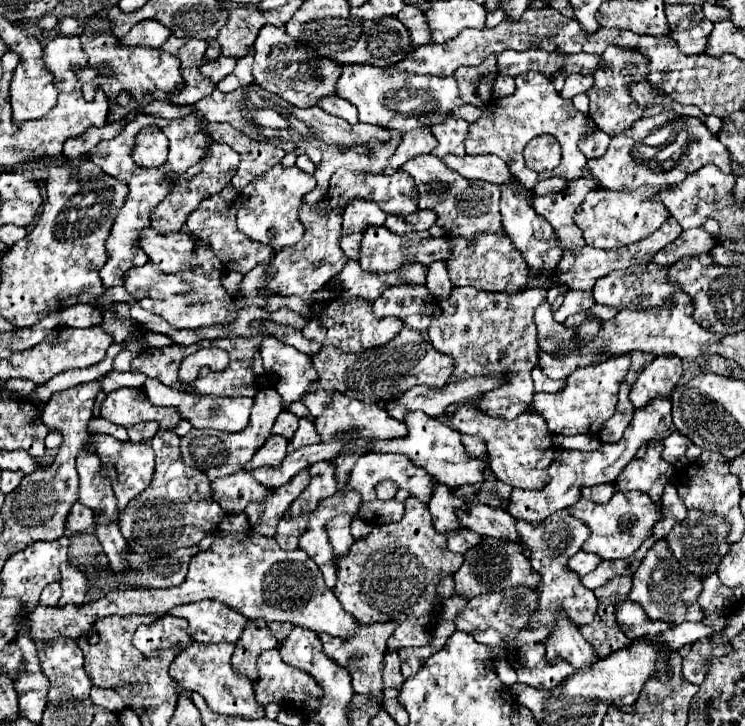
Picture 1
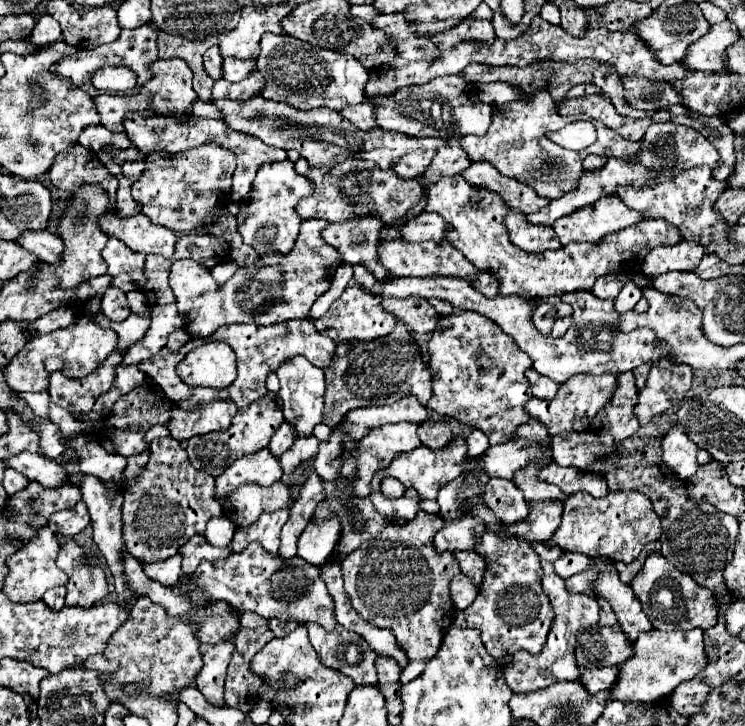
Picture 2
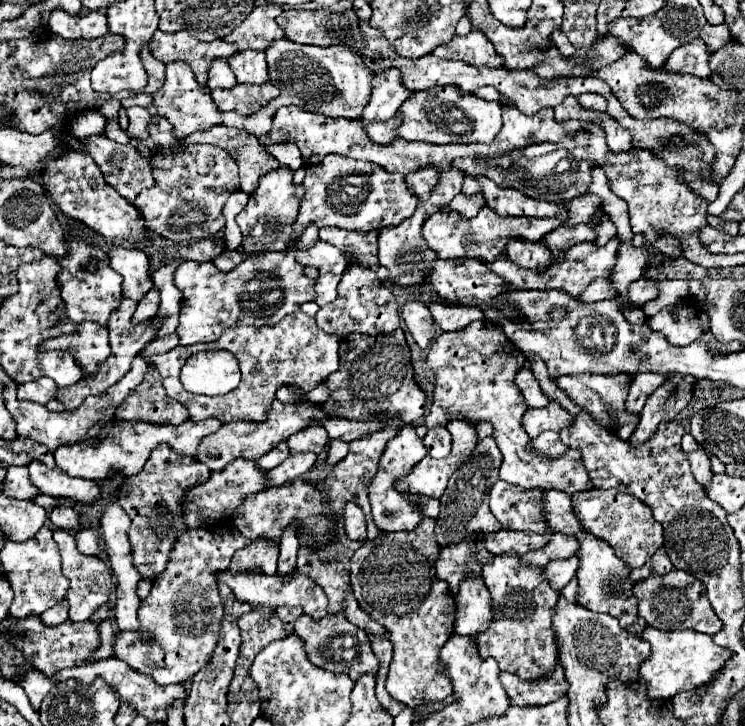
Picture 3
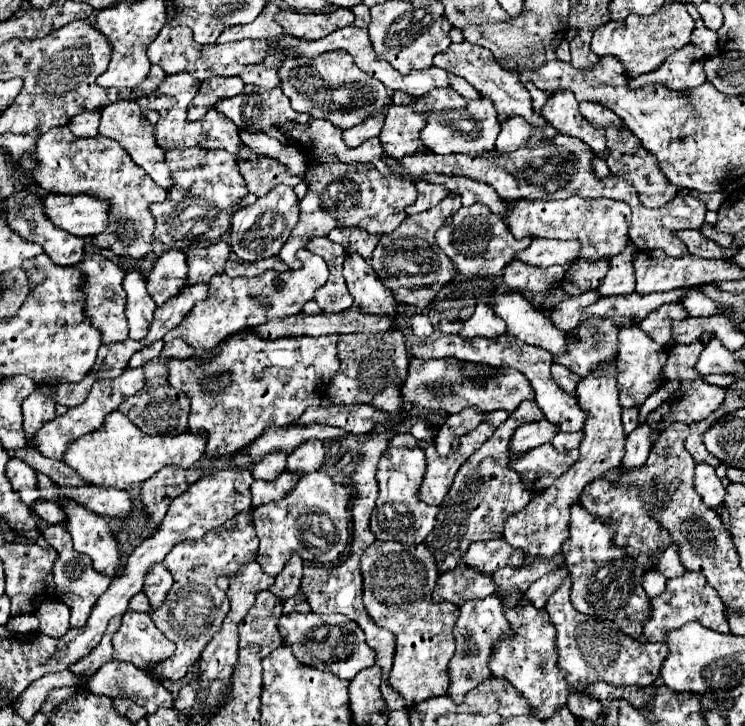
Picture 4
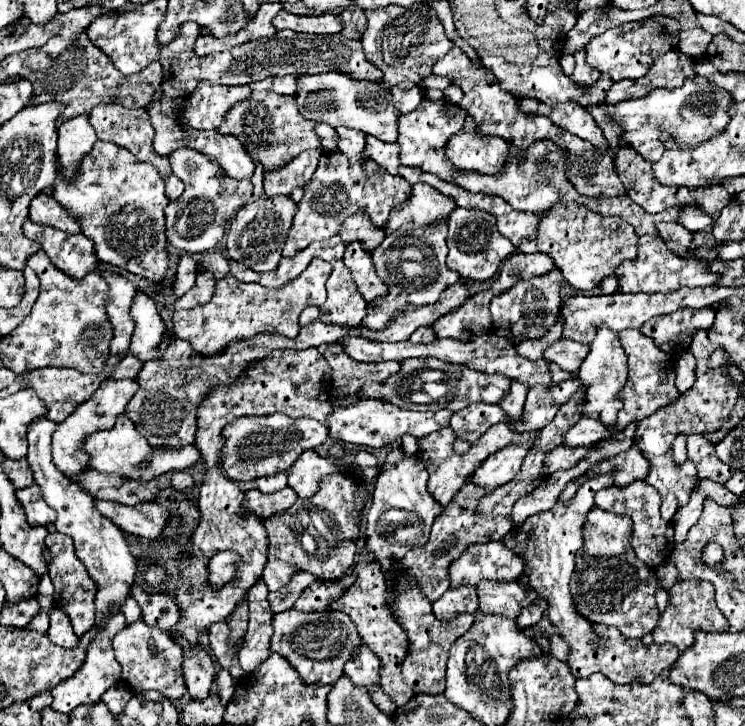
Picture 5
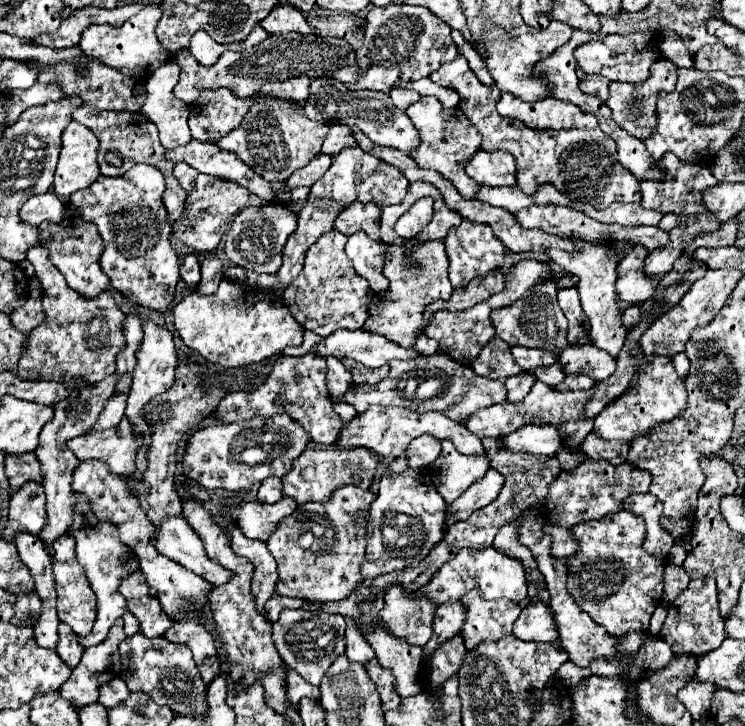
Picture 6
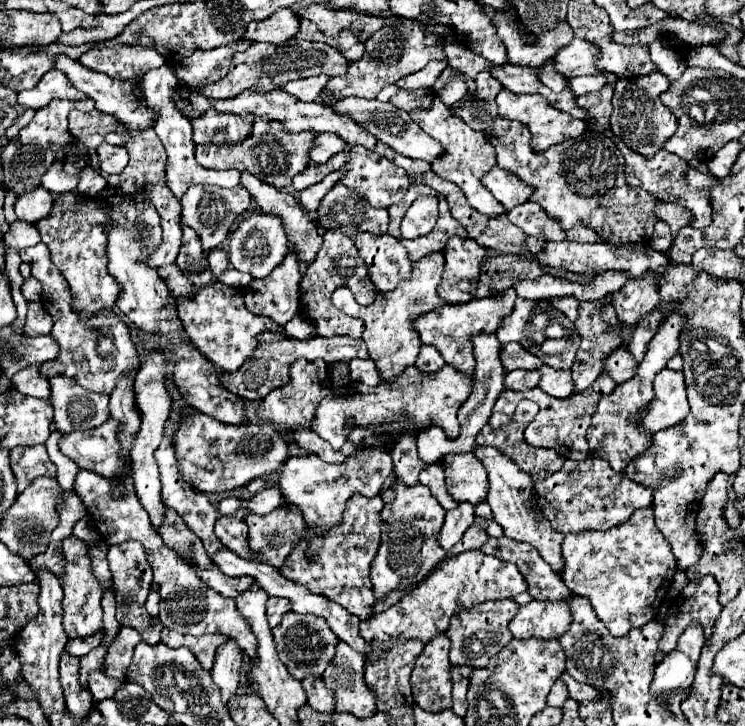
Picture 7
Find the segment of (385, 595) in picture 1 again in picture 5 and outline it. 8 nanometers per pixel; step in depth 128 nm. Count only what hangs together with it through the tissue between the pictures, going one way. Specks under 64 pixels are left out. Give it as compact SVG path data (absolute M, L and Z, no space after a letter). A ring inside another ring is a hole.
M390 568L386 572L386 586L388 586L388 608L394 614L394 620L404 628L408 636L408 656L402 662L402 680L416 692L416 694L442 694L446 682L446 660L452 642L462 636L470 626L474 616L472 614L458 614L452 620L438 620L432 612L430 600L422 594L416 584L416 578L406 570Z

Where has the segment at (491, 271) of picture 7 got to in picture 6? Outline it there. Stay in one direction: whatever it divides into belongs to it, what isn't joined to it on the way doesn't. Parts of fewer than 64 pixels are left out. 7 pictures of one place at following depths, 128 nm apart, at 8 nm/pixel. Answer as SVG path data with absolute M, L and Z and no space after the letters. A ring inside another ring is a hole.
M500 274L470 280L466 286L456 288L452 292L450 300L436 300L434 304L430 304L426 308L426 312L424 312L424 328L432 322L432 318L434 318L434 314L438 310L464 310L464 308L472 308L474 304L484 302L492 294L500 292L500 288L504 288L504 276L500 276Z

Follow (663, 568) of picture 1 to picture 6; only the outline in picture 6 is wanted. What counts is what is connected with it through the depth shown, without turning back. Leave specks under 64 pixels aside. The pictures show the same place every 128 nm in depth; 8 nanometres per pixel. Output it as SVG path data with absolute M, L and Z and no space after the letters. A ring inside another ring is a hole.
M712 578L690 580L688 588L670 602L666 622L660 630L660 638L674 650L674 654L700 656L708 650L718 648L726 638L726 622L718 612L718 590Z

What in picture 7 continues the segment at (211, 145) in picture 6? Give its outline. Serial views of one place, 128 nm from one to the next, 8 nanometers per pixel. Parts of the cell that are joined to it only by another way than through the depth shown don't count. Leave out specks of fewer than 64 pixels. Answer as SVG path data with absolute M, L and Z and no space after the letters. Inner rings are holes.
M242 172L240 176L240 184L250 192L250 196L256 200L256 204L262 208L262 212L268 212L268 214L280 214L282 220L284 220L284 228L288 232L288 240L290 240L290 250L298 250L300 252L300 260L302 260L302 274L304 274L304 268L308 266L308 256L314 256L316 254L316 248L320 246L320 240L322 240L322 232L318 230L316 222L312 220L312 216L308 212L302 210L302 206L296 202L294 196L290 196L288 192L282 192L278 188L272 188L272 184L266 184L262 182L260 178L252 176L250 172Z

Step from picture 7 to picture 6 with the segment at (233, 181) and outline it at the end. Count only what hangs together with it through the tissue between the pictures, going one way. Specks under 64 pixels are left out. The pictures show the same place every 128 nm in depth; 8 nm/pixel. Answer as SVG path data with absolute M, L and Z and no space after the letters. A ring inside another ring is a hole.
M168 60L152 72L146 82L146 104L142 106L142 114L158 126L164 148L176 148L190 140L188 106L172 96L178 72L178 64Z

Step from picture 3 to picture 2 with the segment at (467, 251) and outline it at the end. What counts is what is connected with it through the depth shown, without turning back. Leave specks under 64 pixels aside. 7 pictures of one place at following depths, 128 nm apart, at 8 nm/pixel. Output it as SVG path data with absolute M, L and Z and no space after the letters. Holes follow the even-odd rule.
M654 122L648 132L642 138L642 150L632 156L632 158L608 158L608 162L600 168L600 170L584 170L580 184L576 188L576 192L570 192L558 200L552 200L546 208L542 208L536 214L528 214L528 220L532 220L534 224L548 224L552 226L560 216L572 214L576 208L582 208L584 204L592 204L602 196L614 196L618 192L620 186L632 186L636 190L646 188L654 182L660 180L664 170L690 170L696 166L710 166L710 168L718 168L722 164L720 154L716 148L712 148L710 140L706 140L706 136L702 136L700 132L696 132L694 128L676 124L676 122ZM422 212L404 224L398 226L400 234L408 242L422 242L422 240L442 240L444 238L444 218L440 214Z

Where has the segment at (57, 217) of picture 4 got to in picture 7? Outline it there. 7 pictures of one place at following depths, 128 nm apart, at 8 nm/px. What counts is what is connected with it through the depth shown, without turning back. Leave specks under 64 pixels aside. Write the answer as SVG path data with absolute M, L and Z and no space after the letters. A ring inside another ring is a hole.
M40 186L36 192L28 192L28 196L18 196L14 210L20 220L36 224L38 220L50 216L52 206L54 206L52 194Z

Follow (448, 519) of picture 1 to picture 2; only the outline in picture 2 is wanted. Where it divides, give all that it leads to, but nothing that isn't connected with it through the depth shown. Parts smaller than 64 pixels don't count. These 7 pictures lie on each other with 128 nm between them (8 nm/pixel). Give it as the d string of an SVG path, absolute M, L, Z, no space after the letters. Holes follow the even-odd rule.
M458 516L454 520L444 520L444 528L436 532L436 550L464 550L476 548L480 542L480 532L484 532L484 522L474 516Z

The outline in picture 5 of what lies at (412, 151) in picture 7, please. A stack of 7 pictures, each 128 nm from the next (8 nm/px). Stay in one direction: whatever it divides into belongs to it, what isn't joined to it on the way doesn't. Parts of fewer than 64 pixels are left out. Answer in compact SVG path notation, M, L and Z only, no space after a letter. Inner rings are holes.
M324 72L324 74L300 74L298 78L298 94L296 102L304 104L304 112L308 112L308 118L314 122L326 122L334 128L346 126L362 130L364 134L376 136L384 142L394 142L396 132L396 120L398 112L392 104L390 88L382 82L368 82L368 80L352 80L344 72Z

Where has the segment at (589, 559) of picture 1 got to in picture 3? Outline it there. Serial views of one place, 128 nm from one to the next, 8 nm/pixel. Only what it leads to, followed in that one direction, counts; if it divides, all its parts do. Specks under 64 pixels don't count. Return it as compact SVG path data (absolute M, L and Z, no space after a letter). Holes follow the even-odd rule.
M572 556L568 560L552 560L544 568L544 576L552 584L552 588L556 588L560 592L576 576L578 568L580 568L580 558L578 556Z

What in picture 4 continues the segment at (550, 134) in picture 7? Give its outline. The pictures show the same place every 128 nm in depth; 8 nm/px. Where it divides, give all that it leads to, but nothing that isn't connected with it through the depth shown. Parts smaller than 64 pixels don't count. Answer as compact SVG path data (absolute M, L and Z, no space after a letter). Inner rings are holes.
M564 90L564 92L558 92L556 96L552 96L546 102L542 116L548 122L552 122L554 128L560 130L562 134L576 136L576 138L582 138L584 142L588 142L598 158L606 158L608 148L604 144L604 128L594 126L580 114L578 100L574 98L572 92Z

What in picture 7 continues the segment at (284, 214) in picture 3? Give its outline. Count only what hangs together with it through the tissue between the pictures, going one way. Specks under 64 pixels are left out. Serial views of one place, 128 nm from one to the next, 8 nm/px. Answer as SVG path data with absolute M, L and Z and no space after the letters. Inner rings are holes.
M264 212L250 214L230 234L228 260L236 270L248 272L248 274L252 274L252 278L268 276L284 260L286 254L288 254L288 236L284 232L284 224L282 224L280 216L264 214Z

